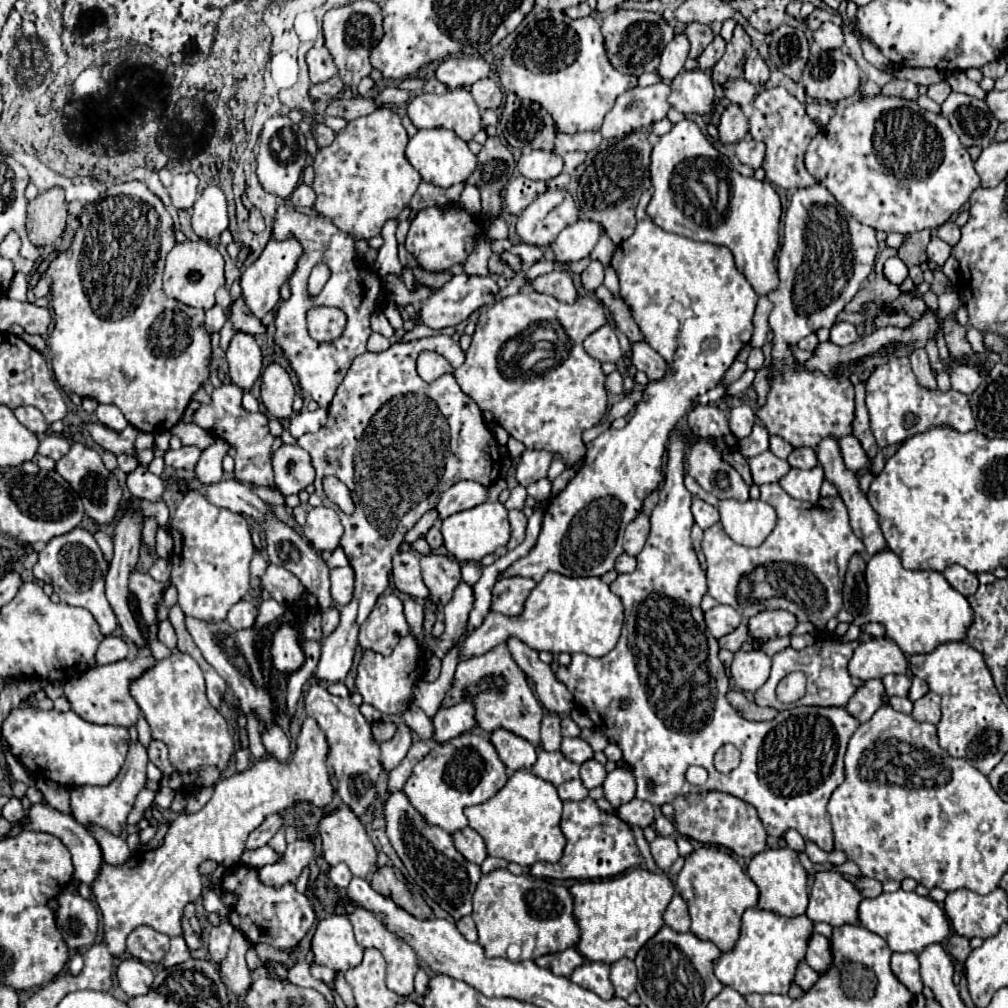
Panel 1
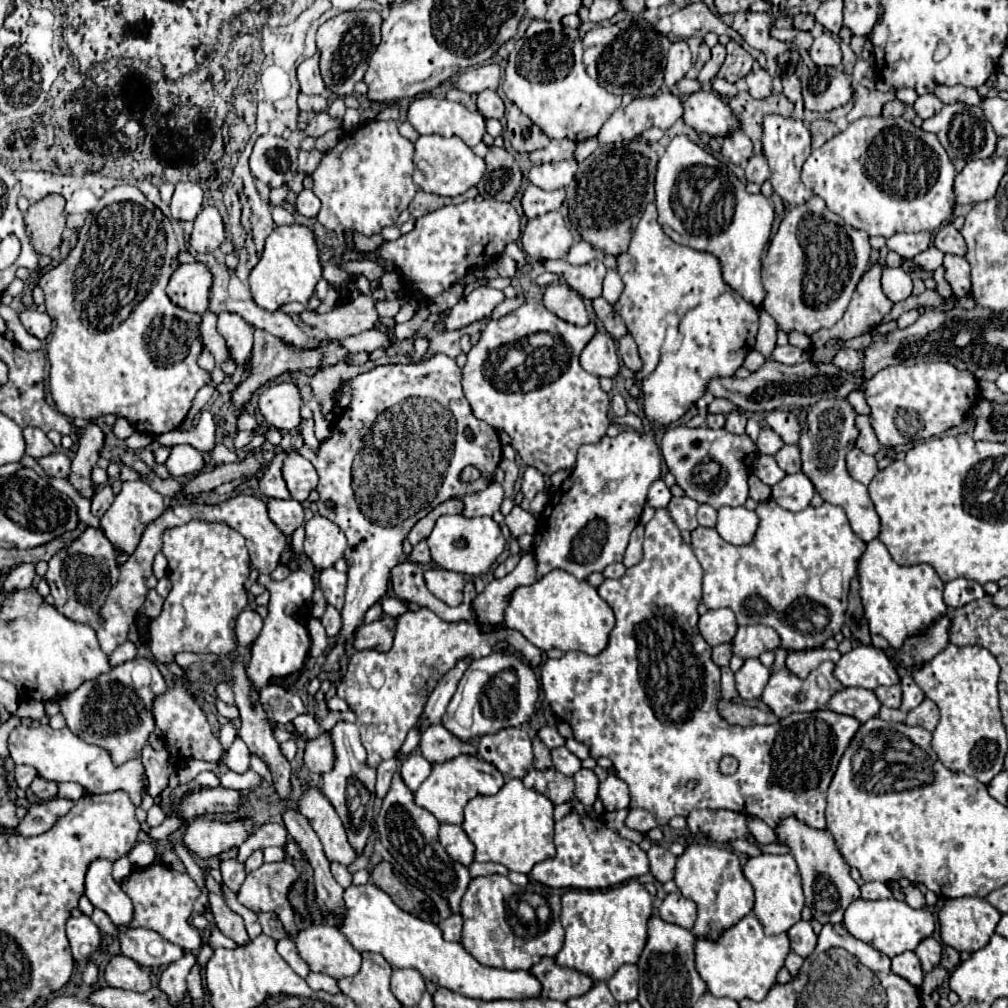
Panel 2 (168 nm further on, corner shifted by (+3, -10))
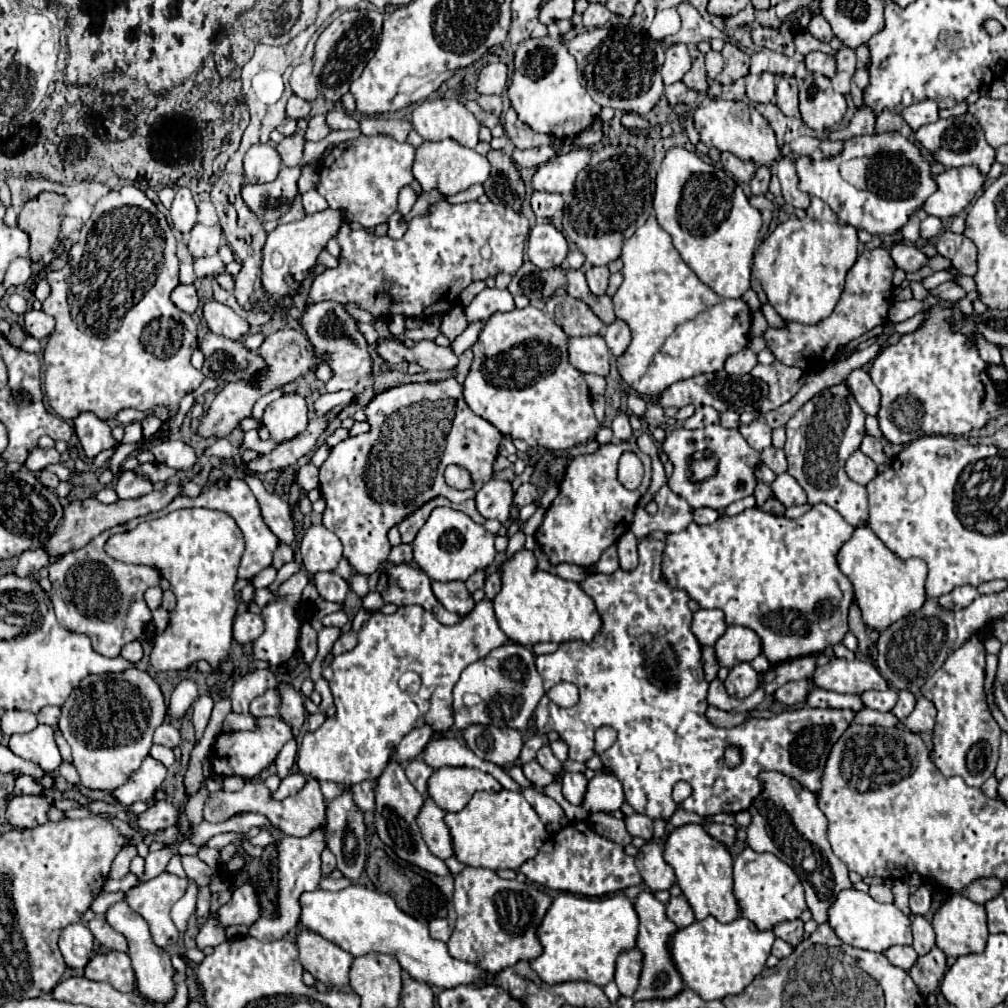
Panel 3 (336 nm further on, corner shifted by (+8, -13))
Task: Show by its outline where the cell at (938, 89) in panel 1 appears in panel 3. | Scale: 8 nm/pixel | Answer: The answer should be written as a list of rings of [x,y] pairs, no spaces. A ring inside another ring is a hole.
[[[926,99],[904,109],[902,117],[912,127],[912,131],[918,131],[918,127],[938,121],[938,105],[932,99]]]

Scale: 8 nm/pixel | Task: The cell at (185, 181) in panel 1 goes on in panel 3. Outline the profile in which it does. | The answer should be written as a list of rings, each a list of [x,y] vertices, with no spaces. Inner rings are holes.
[[[180,187],[170,207],[170,217],[172,217],[174,227],[182,233],[188,233],[196,223],[196,213],[198,209],[196,209],[192,191],[188,187]]]

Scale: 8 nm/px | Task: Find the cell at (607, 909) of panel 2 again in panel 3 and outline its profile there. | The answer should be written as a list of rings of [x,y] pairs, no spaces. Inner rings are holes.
[[[560,893],[552,901],[538,929],[538,939],[544,953],[530,961],[530,965],[548,985],[562,981],[588,981],[604,987],[614,979],[618,955],[636,947],[636,935],[638,915],[634,911],[634,903],[624,893],[606,897],[578,897],[572,893]]]

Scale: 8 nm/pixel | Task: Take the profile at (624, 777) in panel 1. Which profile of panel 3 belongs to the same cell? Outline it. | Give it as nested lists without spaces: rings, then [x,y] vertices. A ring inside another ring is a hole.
[[[598,771],[588,783],[582,807],[588,813],[600,813],[600,811],[612,813],[618,811],[622,803],[624,803],[624,791],[620,781],[608,771]]]

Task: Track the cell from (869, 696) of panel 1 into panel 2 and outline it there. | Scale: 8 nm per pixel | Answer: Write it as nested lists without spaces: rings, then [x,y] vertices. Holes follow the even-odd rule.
[[[843,688],[839,692],[835,692],[829,702],[827,708],[839,714],[847,714],[847,716],[855,716],[861,724],[875,718],[881,704],[877,700],[877,696],[871,690],[865,688]]]

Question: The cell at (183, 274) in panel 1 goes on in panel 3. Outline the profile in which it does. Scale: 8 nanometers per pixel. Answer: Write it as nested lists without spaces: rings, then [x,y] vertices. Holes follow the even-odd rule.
[[[178,285],[174,291],[172,291],[172,303],[182,309],[184,313],[194,313],[198,307],[200,307],[200,301],[198,301],[198,293],[196,293],[196,287],[194,285]]]

